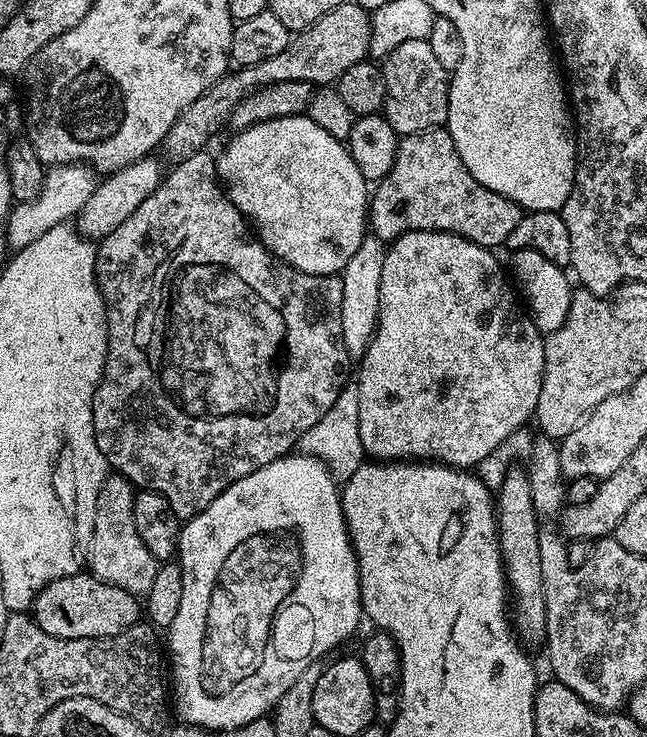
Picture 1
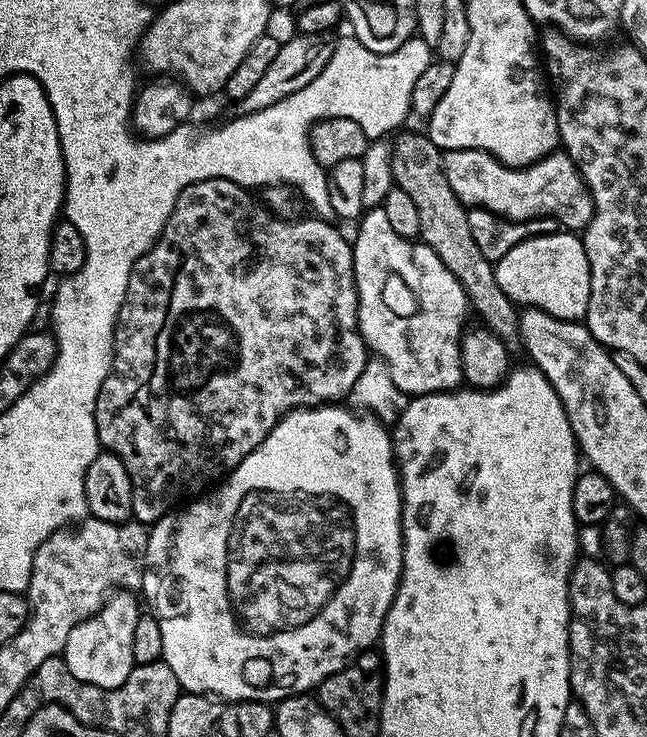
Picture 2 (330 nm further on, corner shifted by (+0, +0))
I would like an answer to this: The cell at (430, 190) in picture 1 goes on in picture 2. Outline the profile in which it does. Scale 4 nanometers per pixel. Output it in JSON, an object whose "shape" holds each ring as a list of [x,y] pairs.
{"shape":[[[463,148],[443,153],[446,182],[468,208],[485,208],[507,220],[553,216],[561,229],[583,233],[594,212],[592,195],[578,166],[562,150],[525,168],[512,168],[489,152]]]}

